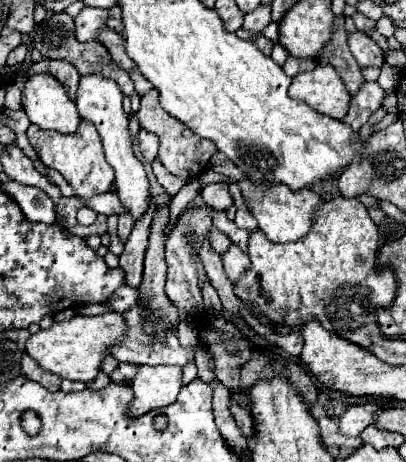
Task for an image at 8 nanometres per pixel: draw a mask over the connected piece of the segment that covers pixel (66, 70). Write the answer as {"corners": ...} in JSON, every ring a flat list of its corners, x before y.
{"corners":[[40,60,36,64,32,64,32,68,28,70,28,74,40,74,40,72,46,72,50,76,54,76,66,90,68,98,74,100,76,96,76,90,78,90,78,80,80,80,80,74,76,72,76,68,72,68,72,64,68,62,62,62,62,60]]}

